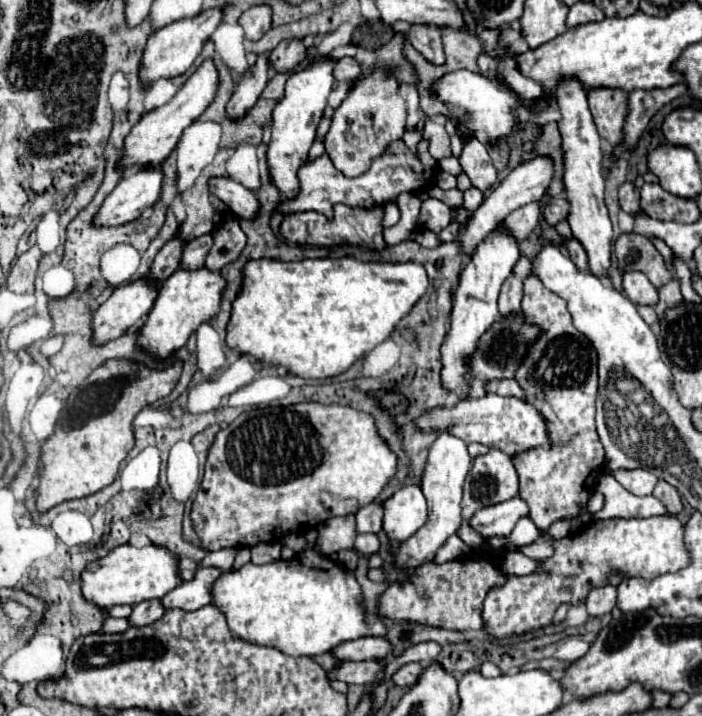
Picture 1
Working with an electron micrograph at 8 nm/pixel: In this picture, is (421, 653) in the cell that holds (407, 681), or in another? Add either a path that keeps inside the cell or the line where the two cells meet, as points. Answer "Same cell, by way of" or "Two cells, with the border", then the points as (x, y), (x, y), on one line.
Two cells, with the border (392, 684), (391, 680), (392, 677), (395, 675), (395, 672), (398, 672), (399, 668), (404, 667), (404, 665), (416, 662), (421, 663), (425, 668)

